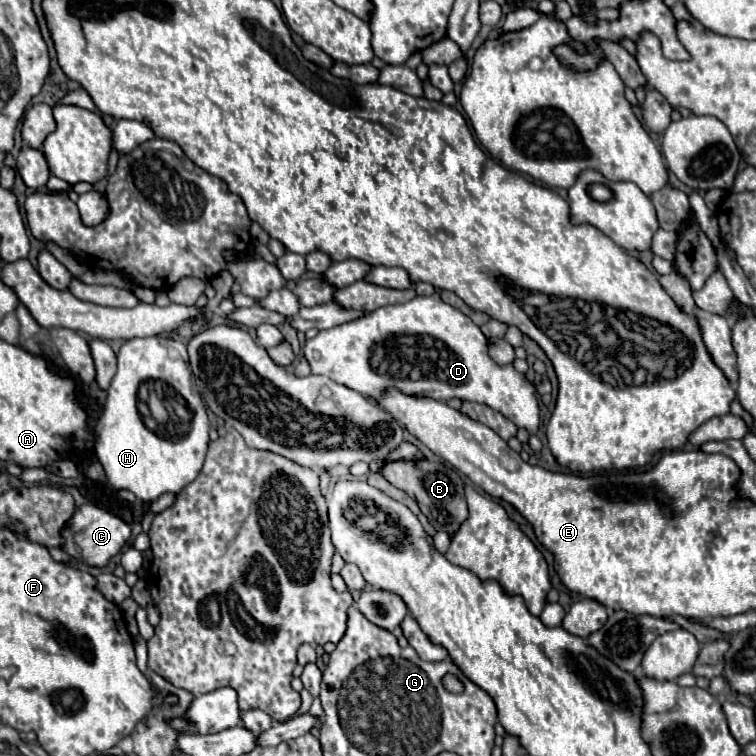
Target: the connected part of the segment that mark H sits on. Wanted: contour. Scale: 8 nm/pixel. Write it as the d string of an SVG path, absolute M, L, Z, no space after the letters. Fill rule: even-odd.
M166 336L132 338L122 344L122 348L118 352L118 372L106 392L102 416L98 418L96 428L94 428L96 456L106 472L108 482L116 490L130 490L140 500L152 502L168 492L178 494L184 486L188 486L196 478L196 474L200 474L200 466L204 464L204 456L206 456L206 448L208 448L210 420L208 420L206 406L192 382L192 372L188 366L186 344L182 344L174 338L166 338ZM148 380L160 380L164 384L164 402L166 402L166 408L170 410L170 420L166 424L162 424L162 428L156 428L156 430L146 428L146 424L138 412L138 388L142 382L148 382Z

